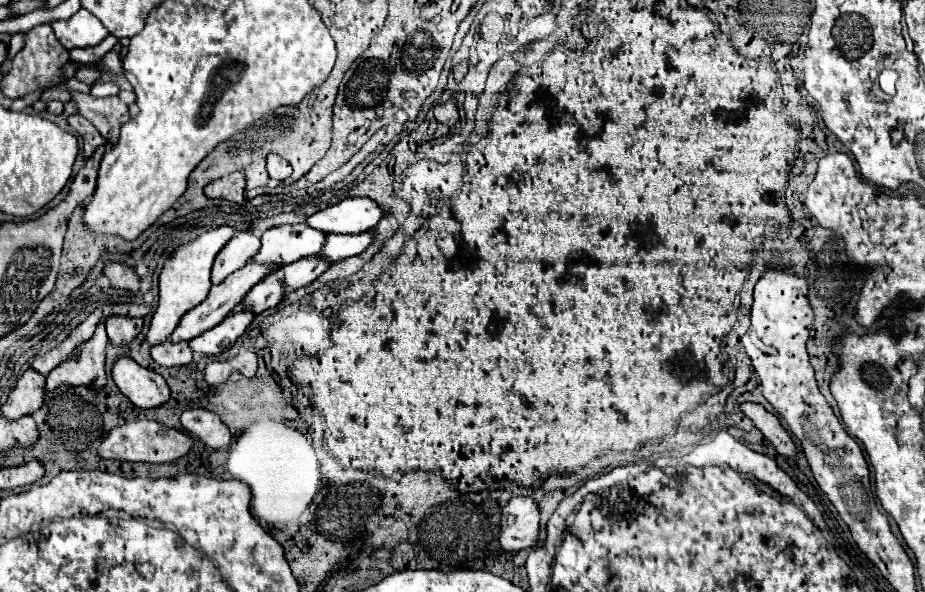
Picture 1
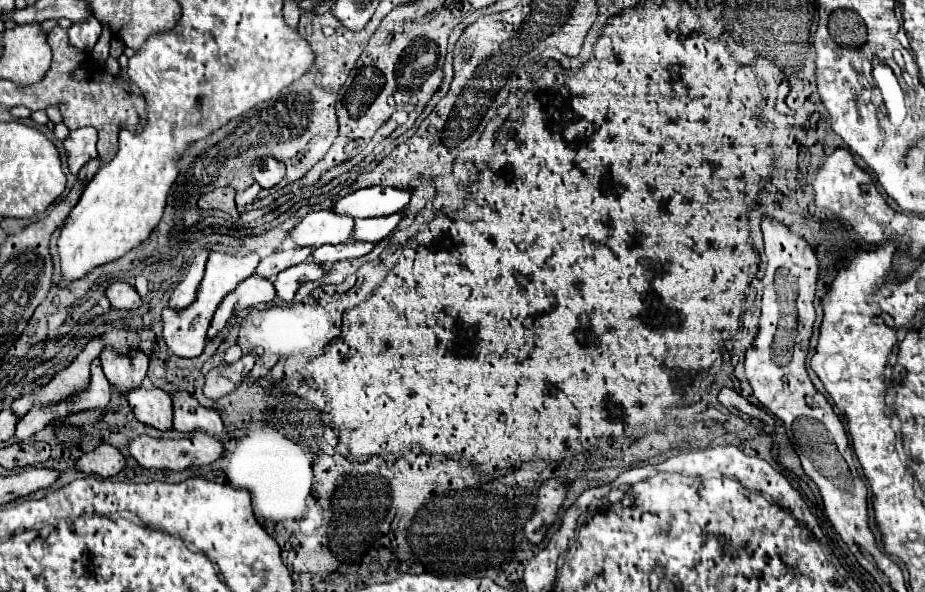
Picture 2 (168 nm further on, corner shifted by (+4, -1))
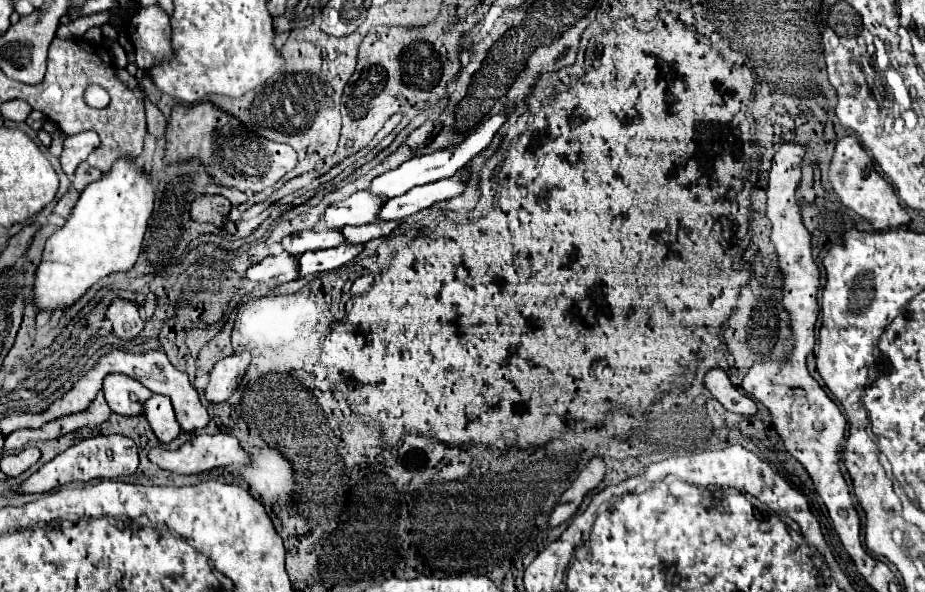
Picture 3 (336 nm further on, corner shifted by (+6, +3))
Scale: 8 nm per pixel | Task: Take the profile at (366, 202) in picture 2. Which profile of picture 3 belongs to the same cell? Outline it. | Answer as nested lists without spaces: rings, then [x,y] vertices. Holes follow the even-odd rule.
[[[506,104],[506,110],[504,112],[498,112],[494,116],[490,116],[488,120],[484,120],[480,126],[474,128],[474,132],[470,132],[460,144],[454,144],[454,146],[448,146],[444,150],[436,150],[432,154],[424,154],[424,156],[416,156],[416,158],[410,158],[406,160],[404,164],[400,164],[398,168],[378,176],[372,180],[372,186],[370,186],[370,192],[374,194],[384,194],[386,198],[394,198],[394,196],[400,196],[402,192],[408,192],[410,188],[418,186],[418,184],[430,184],[430,180],[442,180],[446,176],[452,176],[454,172],[458,172],[458,168],[466,166],[476,154],[480,154],[486,146],[490,146],[494,134],[504,126],[508,114],[514,110],[516,104]]]

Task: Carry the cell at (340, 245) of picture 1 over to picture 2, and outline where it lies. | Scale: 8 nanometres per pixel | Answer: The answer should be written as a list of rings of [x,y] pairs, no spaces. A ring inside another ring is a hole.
[[[400,212],[384,218],[374,218],[374,220],[356,220],[350,242],[380,244],[396,228],[398,220],[400,220]]]

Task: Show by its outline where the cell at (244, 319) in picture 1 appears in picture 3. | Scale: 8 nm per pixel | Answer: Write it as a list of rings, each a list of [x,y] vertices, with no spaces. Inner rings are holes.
[[[290,252],[268,256],[260,264],[248,268],[246,278],[254,284],[266,284],[270,288],[292,282],[298,278],[298,258]]]

